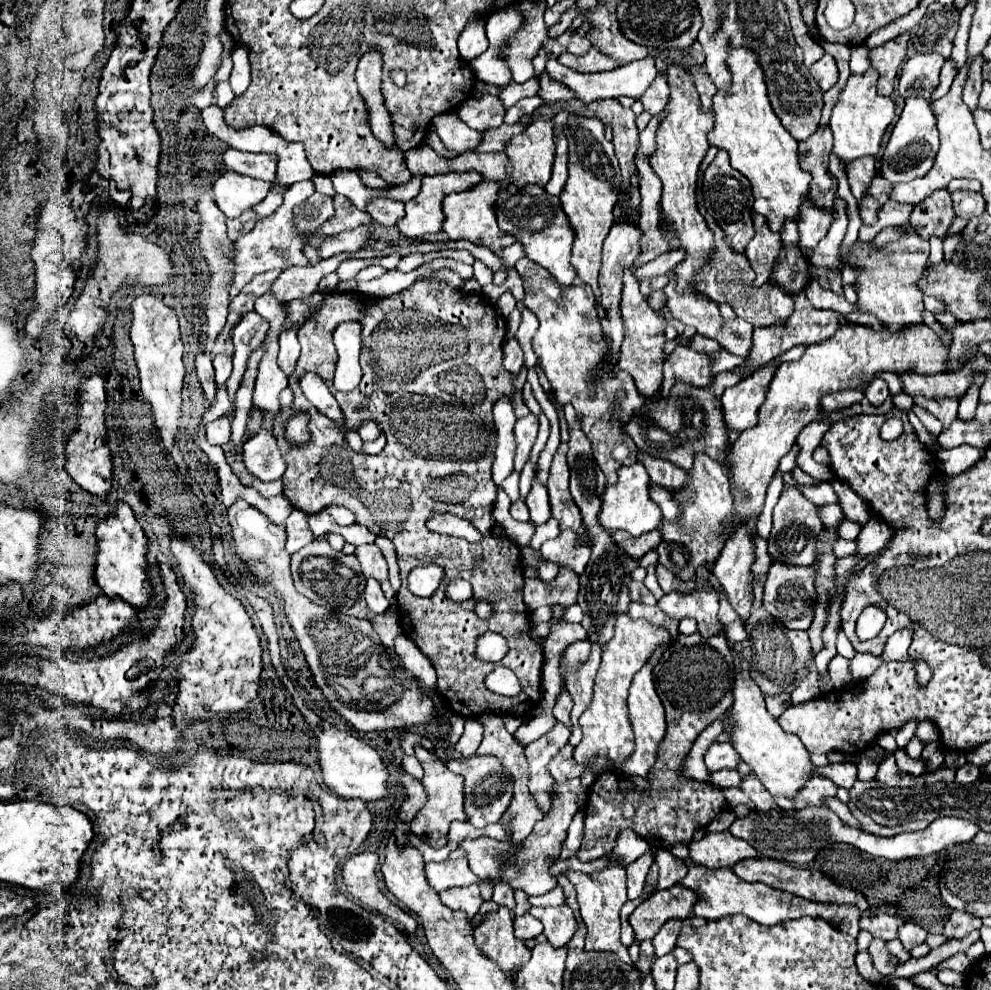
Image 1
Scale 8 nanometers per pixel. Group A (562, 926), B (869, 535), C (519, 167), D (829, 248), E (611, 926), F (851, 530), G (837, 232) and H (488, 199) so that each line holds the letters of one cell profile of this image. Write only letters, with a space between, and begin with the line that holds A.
A
B
C
D G
E
F
H

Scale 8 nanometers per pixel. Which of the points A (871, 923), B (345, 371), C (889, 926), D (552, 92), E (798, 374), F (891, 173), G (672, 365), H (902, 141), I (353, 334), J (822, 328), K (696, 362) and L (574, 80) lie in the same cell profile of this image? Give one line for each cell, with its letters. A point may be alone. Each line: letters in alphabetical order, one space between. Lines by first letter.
A C
B I
D
E
F H
G K
J
L

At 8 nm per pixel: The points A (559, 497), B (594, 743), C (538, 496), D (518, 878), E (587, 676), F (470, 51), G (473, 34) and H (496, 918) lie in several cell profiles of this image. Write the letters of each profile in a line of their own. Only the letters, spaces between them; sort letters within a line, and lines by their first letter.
A
B
C
D
E
F G
H

